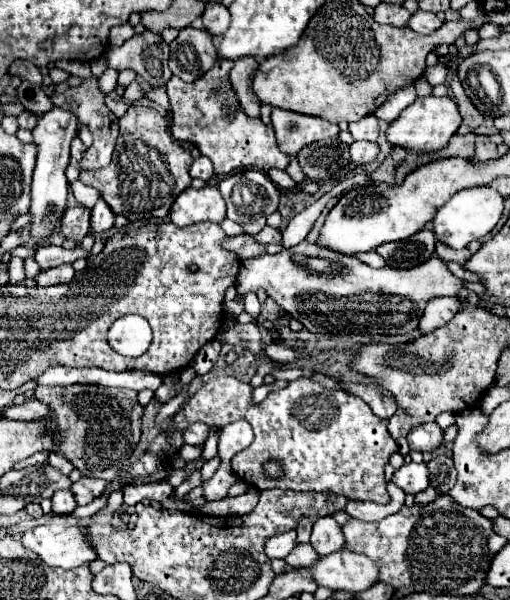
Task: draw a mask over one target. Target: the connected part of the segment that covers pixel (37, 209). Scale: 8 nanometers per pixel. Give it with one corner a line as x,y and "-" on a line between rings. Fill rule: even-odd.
53,107
49,113
45,113
39,119
37,129
33,129
35,145
37,145
37,167
33,173
33,185
31,185
31,225
29,235
33,243
43,243
49,239
49,233
55,229
59,219
65,211
69,181
65,177
65,167
69,165
69,145
73,137
79,131
77,117
61,107

